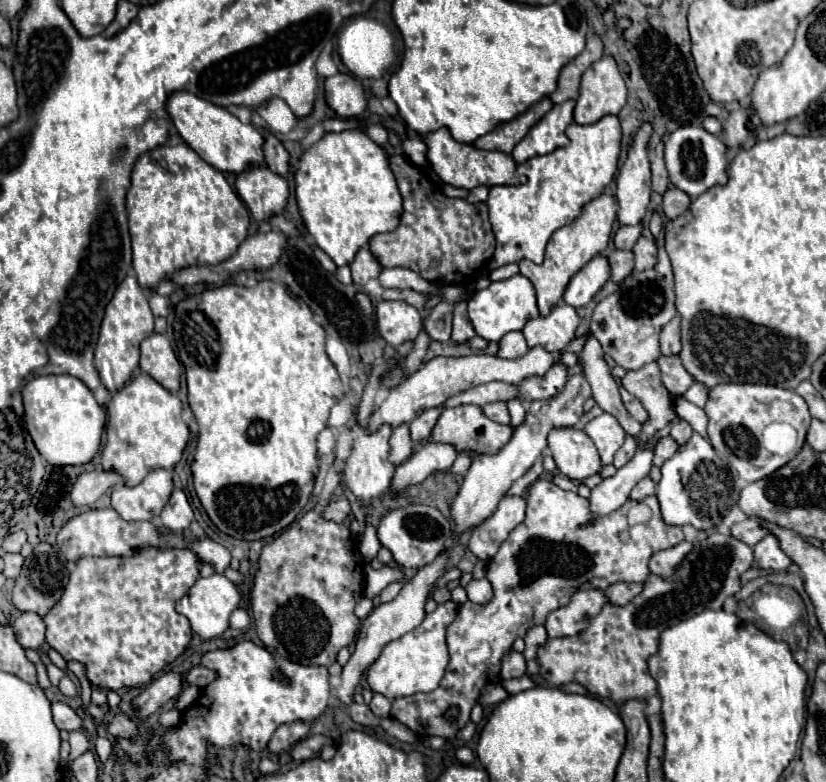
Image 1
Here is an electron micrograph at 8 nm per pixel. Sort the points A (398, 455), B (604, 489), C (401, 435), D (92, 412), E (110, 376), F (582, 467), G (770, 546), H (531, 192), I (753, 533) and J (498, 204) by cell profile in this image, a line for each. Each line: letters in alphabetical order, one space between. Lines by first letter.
A C
B
D
E
F
G
H J
I

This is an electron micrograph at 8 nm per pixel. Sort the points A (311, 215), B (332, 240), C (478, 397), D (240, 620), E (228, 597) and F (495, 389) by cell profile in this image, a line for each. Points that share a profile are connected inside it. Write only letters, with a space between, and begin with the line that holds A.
A B
C F
D
E

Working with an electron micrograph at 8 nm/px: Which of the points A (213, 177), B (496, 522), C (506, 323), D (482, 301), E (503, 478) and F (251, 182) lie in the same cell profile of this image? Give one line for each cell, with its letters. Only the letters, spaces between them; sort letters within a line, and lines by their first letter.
A
B
C D
E
F

